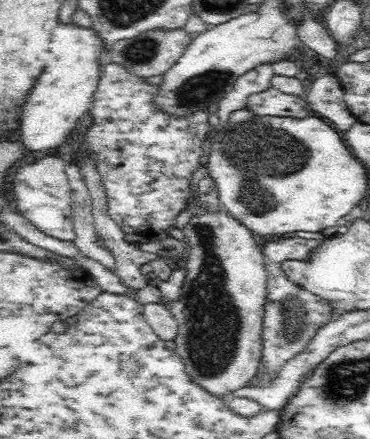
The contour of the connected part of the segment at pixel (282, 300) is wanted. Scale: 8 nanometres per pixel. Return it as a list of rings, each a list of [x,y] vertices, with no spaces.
[[[300,237],[281,238],[276,241],[261,241],[261,253],[264,256],[264,303],[261,307],[259,349],[260,371],[254,383],[265,384],[276,378],[283,371],[285,363],[294,359],[308,347],[313,335],[322,324],[333,315],[332,299],[325,299],[312,291],[307,291],[302,284],[294,282],[280,268],[280,263],[287,260],[307,261],[309,253],[322,245],[327,239],[301,239]]]

